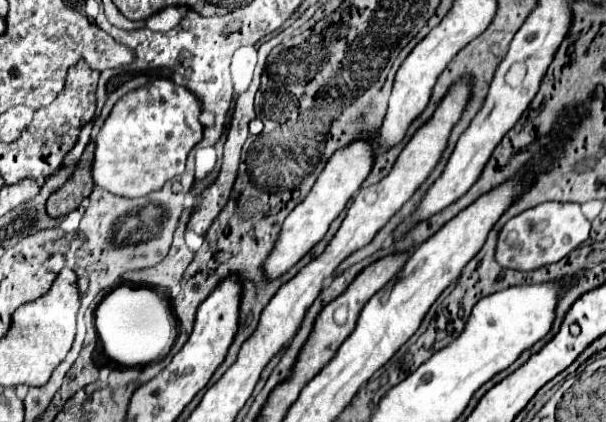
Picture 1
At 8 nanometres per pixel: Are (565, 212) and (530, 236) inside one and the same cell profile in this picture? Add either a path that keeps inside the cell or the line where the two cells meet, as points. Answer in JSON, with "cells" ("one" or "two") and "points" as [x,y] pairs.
{"cells":"one","points":[[554,226]]}

